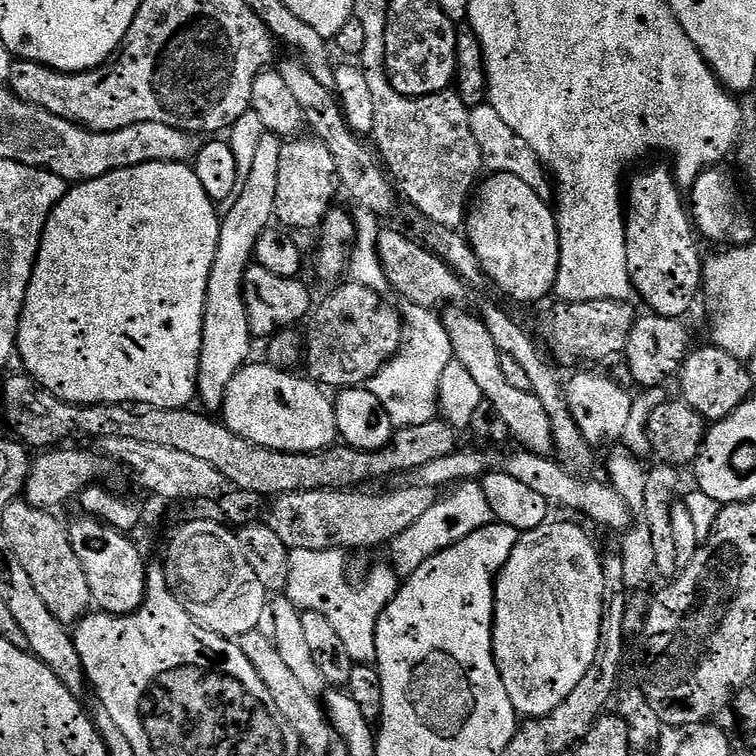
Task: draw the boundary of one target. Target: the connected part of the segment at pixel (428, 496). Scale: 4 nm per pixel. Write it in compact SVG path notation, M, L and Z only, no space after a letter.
M409 483L409 488L400 488L397 492L388 492L385 496L371 496L368 490L337 490L335 488L315 488L309 492L286 492L275 497L272 508L272 518L268 520L269 527L282 538L282 542L290 550L349 550L348 548L376 548L379 544L391 545L396 536L425 517L426 512L438 501L437 489L421 484Z

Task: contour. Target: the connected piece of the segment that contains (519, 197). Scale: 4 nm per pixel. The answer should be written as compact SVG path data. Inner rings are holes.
M497 172L489 177L475 193L474 207L469 211L466 221L466 239L475 249L486 276L510 299L520 304L536 304L548 295L553 295L556 279L560 276L560 225L557 213L553 209L551 212L548 209L549 201L530 190L522 178L505 172Z

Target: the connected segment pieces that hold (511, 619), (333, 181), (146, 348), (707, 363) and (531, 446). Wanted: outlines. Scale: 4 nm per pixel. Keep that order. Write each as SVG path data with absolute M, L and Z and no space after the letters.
M549 522L523 533L519 542L514 546L514 554L510 554L506 566L496 578L496 614L492 621L492 653L496 659L502 682L506 686L506 694L510 694L510 702L516 713L524 718L548 716L559 704L566 702L566 698L570 698L574 688L582 682L582 678L586 678L586 674L594 666L596 657L600 655L602 637L605 631L604 564L600 561L600 552L596 549L595 542L576 524Z
M292 138L285 143L278 168L276 220L285 229L295 230L297 233L308 232L311 228L319 229L328 213L333 211L332 199L338 193L336 163L330 150L320 139L304 139Z
M150 162L149 164L139 164L126 170L118 170L106 174L102 178L94 178L77 183L71 187L57 204L52 217L48 220L47 227L44 228L44 237L40 240L40 257L36 260L36 268L32 272L32 281L28 287L28 294L24 299L24 312L20 316L20 335L18 337L18 356L24 359L23 371L31 376L37 384L42 385L47 392L54 394L59 400L64 400L68 404L149 404L152 408L188 408L191 400L198 396L198 377L200 375L200 355L204 346L204 316L208 313L208 287L212 278L212 267L216 262L216 255L220 249L220 230L222 227L221 213L216 213L217 205L208 196L204 189L203 182L199 180L199 174L195 167L184 162Z
M707 346L689 351L684 359L684 365L680 368L678 383L680 383L679 395L685 404L689 404L705 421L715 422L725 420L738 406L753 395L752 376L748 373L749 365L737 356L730 355L726 350L715 346Z
M448 306L443 309L444 329L452 343L452 355L455 363L466 366L466 370L474 382L484 392L484 399L492 410L502 414L502 422L506 422L508 435L517 440L519 447L525 452L533 452L539 456L547 456L553 451L552 426L550 414L542 407L541 400L532 391L517 390L506 382L506 374L502 374L502 354L498 346L494 346L494 338L490 330L486 330L479 315L466 312L462 306Z

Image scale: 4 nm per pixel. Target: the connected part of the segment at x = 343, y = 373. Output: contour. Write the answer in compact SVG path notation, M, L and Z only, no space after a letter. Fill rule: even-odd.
M355 282L347 283L341 283L341 288L330 293L321 304L319 301L308 332L307 375L328 390L367 385L400 351L406 339L401 313L395 312L381 293Z

